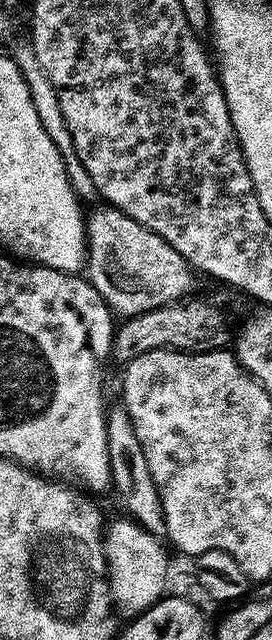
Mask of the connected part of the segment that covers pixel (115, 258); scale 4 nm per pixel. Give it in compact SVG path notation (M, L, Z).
M103 204L102 209L89 210L88 216L85 218L86 223L86 269L88 270L88 280L91 285L94 286L94 290L99 293L101 297L106 300L107 305L115 314L122 313L123 318L135 317L140 315L144 311L152 311L153 309L159 309L165 305L170 305L173 301L181 301L191 292L190 289L194 285L194 277L196 278L195 270L184 258L173 249L163 237L153 233L148 227L144 227L140 223L136 223L136 219L132 219L127 213L122 213L120 210L114 208L112 205Z

